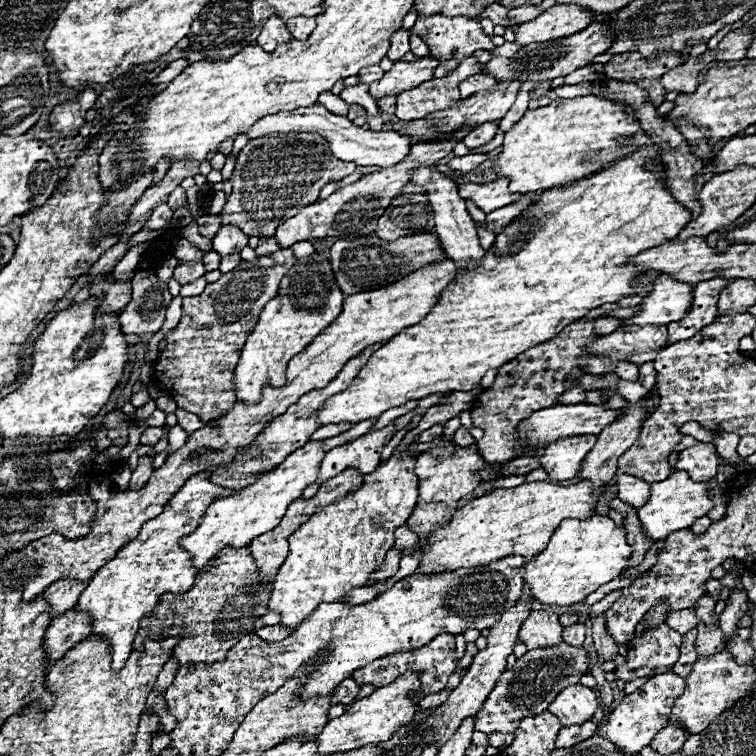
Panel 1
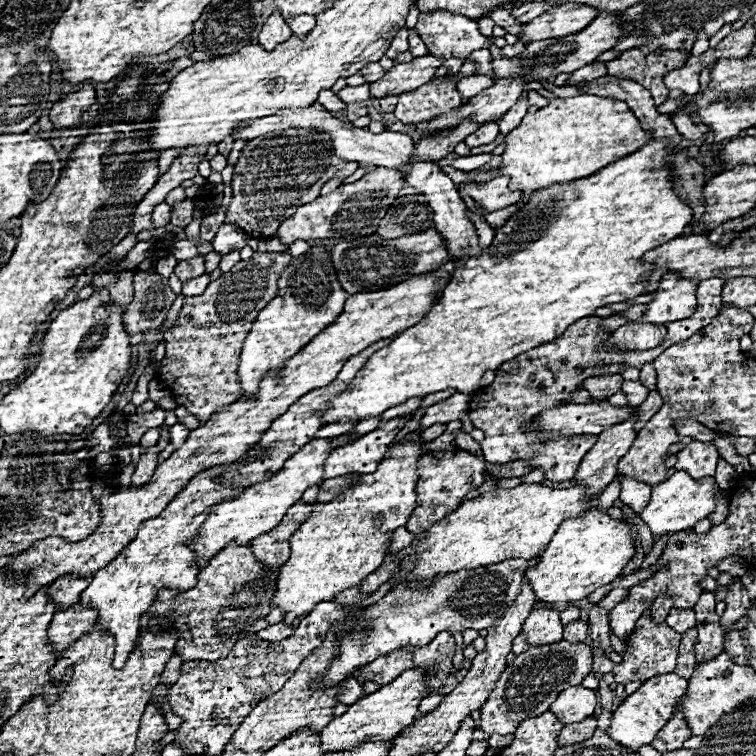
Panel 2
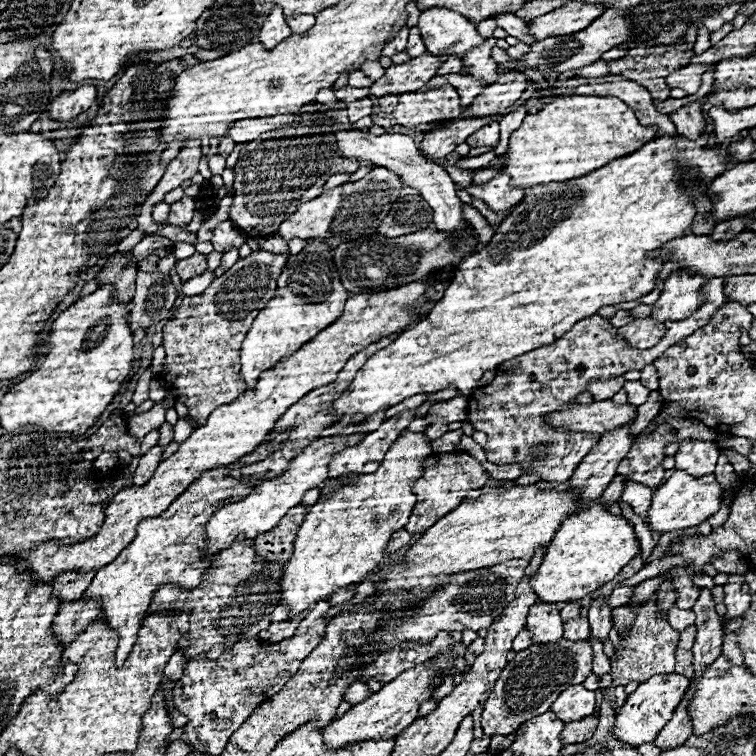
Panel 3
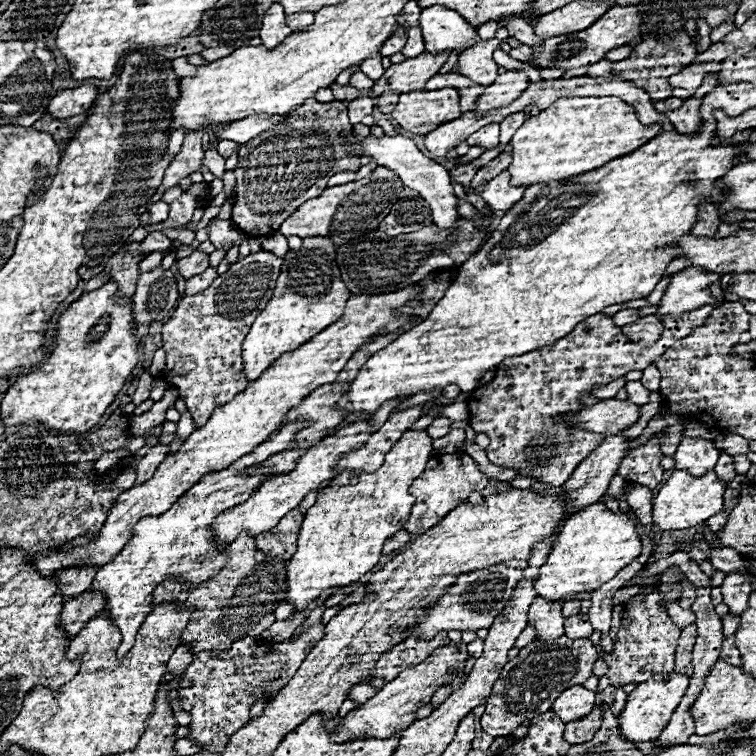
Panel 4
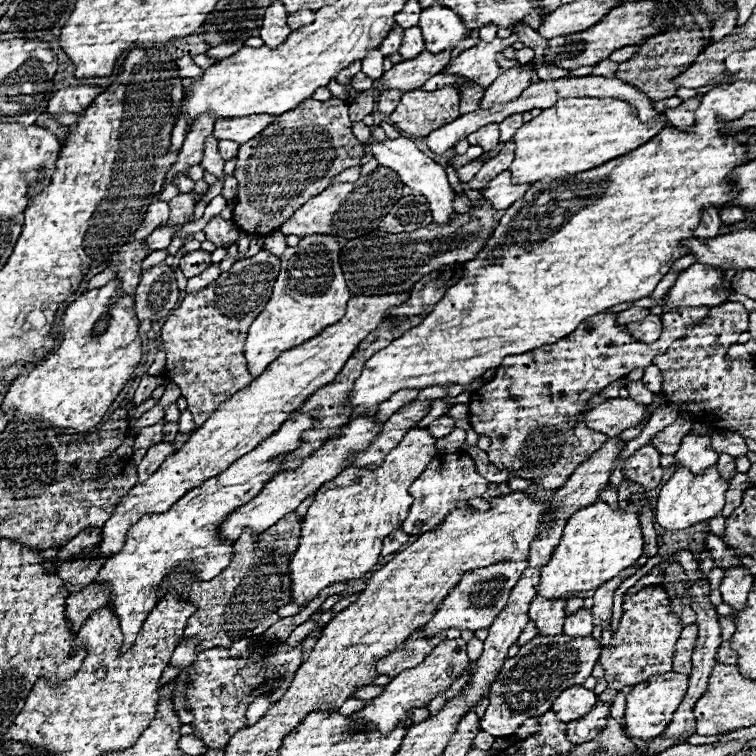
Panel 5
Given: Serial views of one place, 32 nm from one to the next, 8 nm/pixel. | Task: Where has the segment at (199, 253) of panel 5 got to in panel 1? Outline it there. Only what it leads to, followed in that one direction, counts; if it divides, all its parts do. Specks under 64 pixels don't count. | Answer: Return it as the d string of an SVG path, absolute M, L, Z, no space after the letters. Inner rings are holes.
M190 260L190 262L180 262L176 268L174 268L174 278L180 282L180 284L188 284L200 276L204 276L206 270L204 270L204 264L202 260Z

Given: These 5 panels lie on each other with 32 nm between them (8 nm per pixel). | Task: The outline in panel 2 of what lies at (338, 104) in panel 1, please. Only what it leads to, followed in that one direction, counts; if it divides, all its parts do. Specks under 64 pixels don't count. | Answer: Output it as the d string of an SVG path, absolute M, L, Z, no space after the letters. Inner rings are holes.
M322 90L318 95L317 101L330 112L341 112L347 108L347 105L337 98L336 94L331 90Z

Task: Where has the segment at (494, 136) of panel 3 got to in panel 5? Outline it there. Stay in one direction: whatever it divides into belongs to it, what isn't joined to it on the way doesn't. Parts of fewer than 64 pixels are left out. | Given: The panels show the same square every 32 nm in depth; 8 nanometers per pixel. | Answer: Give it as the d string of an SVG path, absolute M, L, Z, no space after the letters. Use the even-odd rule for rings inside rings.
M498 124L482 126L480 130L476 130L468 136L468 142L470 142L470 146L480 146L486 152L494 150L498 146Z

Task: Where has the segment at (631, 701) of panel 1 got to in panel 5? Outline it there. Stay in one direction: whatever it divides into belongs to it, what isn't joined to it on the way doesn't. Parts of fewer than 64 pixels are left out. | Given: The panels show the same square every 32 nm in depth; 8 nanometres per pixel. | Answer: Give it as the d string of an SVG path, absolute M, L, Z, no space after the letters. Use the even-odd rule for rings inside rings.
M678 672L656 674L656 676L650 676L648 680L636 684L628 694L624 730L640 740L650 740L650 738L660 736L668 728L678 704L684 700L686 688L688 688L688 676L678 674Z

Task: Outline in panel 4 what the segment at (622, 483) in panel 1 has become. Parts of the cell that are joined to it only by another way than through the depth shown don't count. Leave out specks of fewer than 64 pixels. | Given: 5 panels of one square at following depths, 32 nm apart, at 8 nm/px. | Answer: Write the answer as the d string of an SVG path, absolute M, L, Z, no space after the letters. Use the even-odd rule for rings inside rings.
M634 486L634 490L630 490L626 494L626 502L632 506L632 510L636 512L638 520L644 526L644 532L650 536L650 540L654 540L654 530L650 524L650 508L652 508L652 492L648 488L642 486Z

